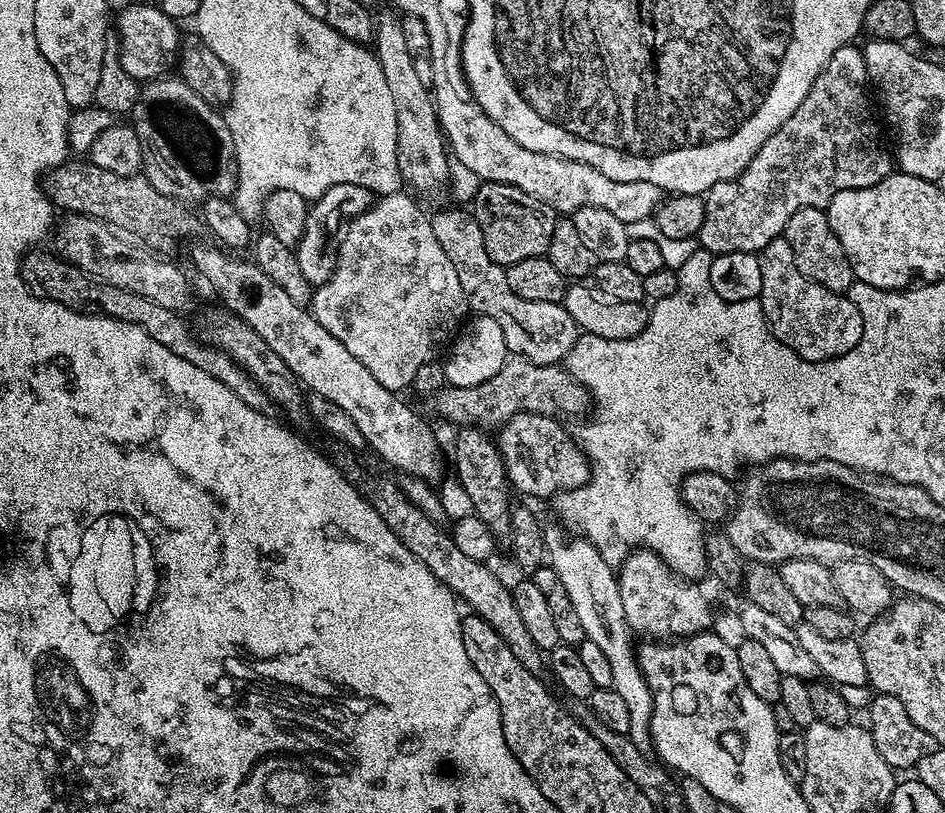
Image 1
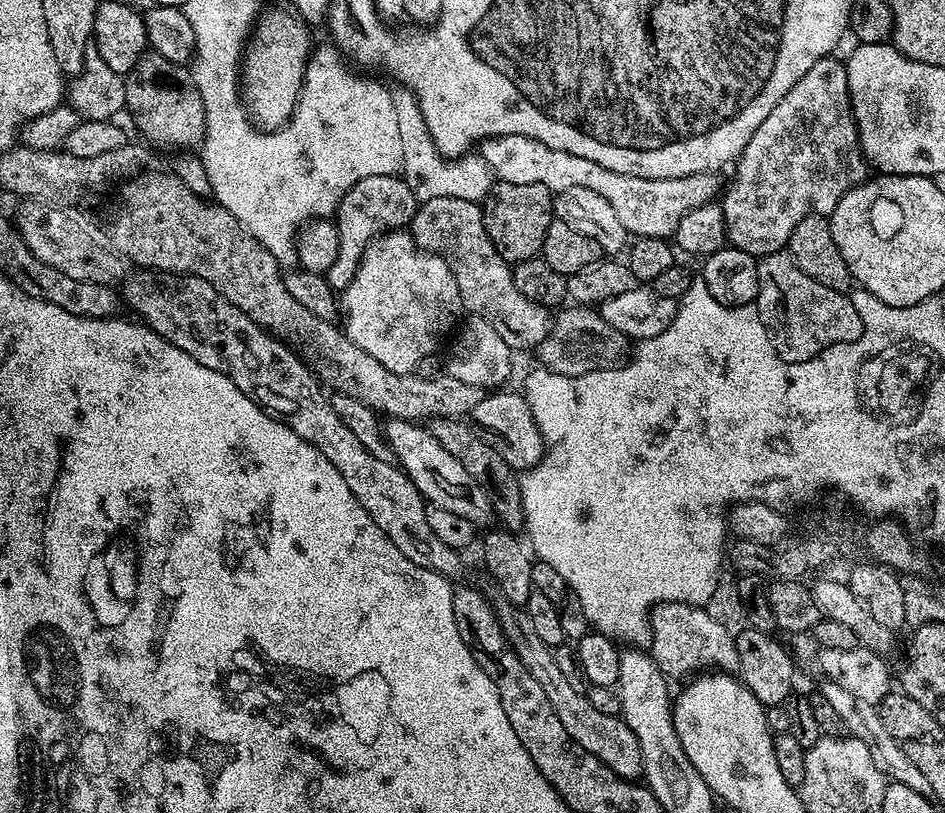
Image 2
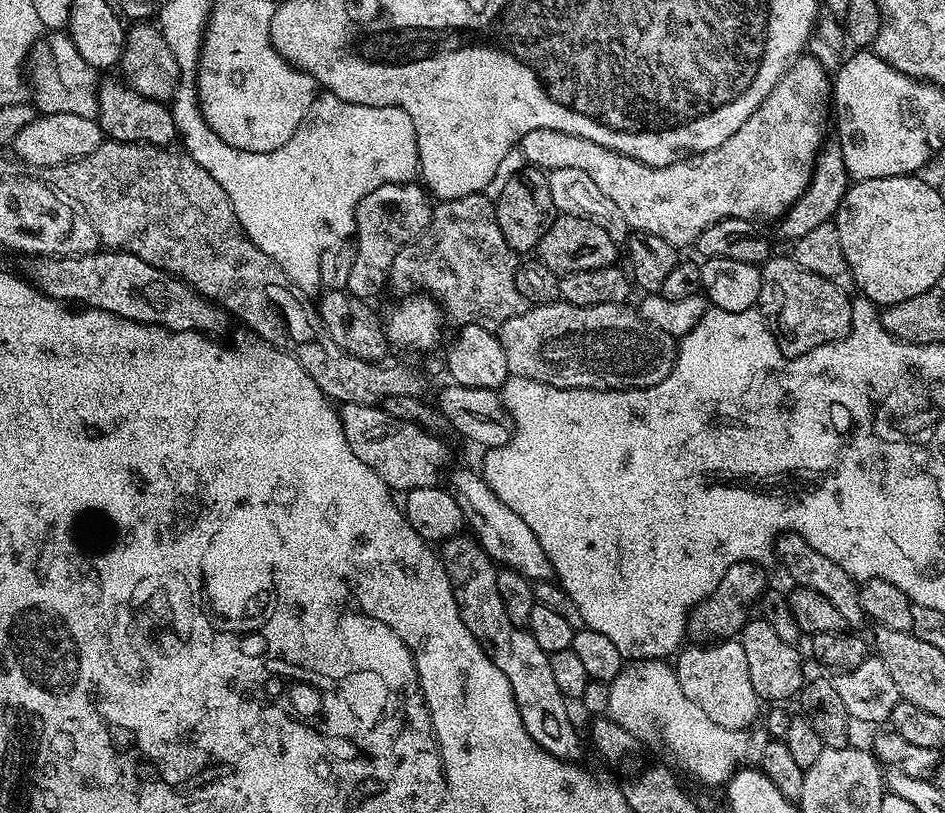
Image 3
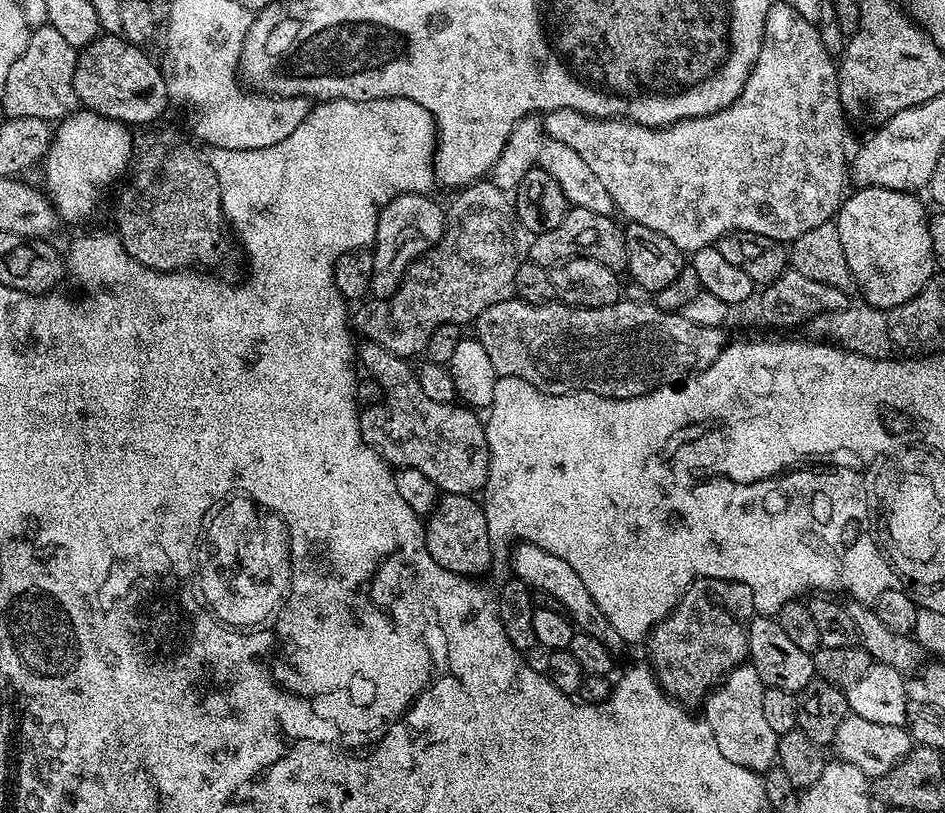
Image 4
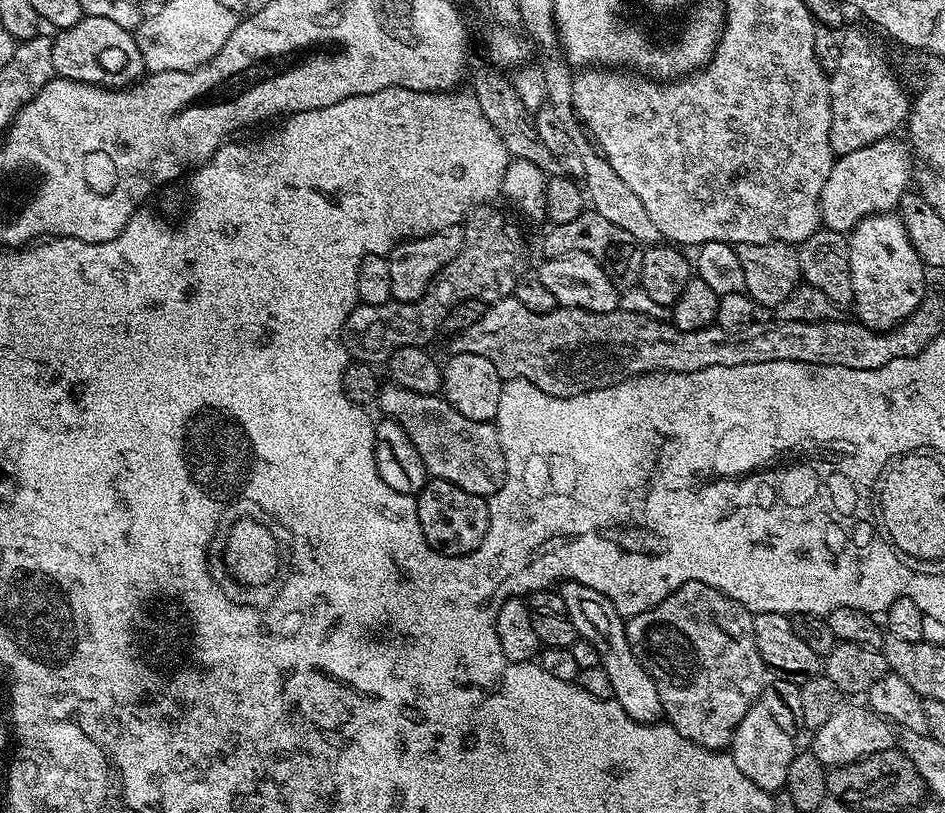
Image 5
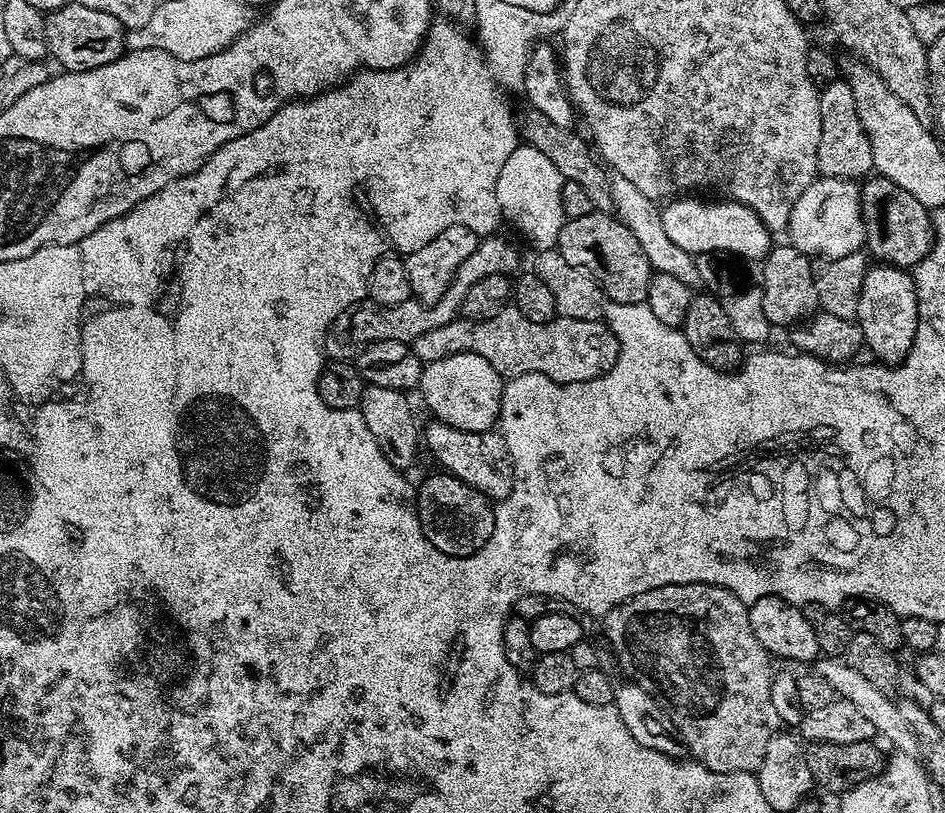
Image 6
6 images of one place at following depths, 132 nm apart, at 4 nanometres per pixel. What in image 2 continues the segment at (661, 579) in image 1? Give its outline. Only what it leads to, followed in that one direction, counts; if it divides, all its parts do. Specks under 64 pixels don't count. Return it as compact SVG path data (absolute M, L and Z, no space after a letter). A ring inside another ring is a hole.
M658 604L650 613L650 655L662 674L691 677L705 670L729 674L738 669L736 641L721 623L710 618L704 606L695 604Z

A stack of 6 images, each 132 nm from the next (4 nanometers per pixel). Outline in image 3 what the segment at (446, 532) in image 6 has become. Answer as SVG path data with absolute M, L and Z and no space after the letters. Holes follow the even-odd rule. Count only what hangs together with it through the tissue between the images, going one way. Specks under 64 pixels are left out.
M468 534L451 536L444 541L442 551L442 567L448 575L460 617L494 666L506 674L506 682L510 682L510 690L514 690L518 714L522 718L522 726L526 726L526 734L530 734L536 745L554 758L579 761L580 736L568 713L569 701L565 700L562 690L558 690L558 681L550 670L550 655L538 646L538 642L534 642L534 638L521 625L510 622L510 614L506 614L506 606L502 606L502 598L498 598L496 561L490 559L482 545Z

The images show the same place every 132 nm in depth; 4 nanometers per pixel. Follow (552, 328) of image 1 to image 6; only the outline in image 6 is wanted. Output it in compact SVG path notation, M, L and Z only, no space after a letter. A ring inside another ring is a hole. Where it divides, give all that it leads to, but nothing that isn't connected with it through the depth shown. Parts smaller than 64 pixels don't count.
M500 234L485 236L477 243L474 254L470 254L470 258L466 258L466 262L458 266L452 285L446 290L446 294L442 294L442 298L438 298L436 304L422 304L415 298L409 298L401 304L375 304L373 300L365 298L351 310L343 312L332 323L330 335L322 344L322 351L328 358L348 355L351 357L361 346L386 342L388 339L411 345L412 341L417 340L426 330L434 330L434 326L446 326L446 322L457 319L462 298L466 298L466 293L470 290L470 286L474 286L474 282L490 274L515 273L517 271L515 268L519 264L520 256L510 241L503 240Z

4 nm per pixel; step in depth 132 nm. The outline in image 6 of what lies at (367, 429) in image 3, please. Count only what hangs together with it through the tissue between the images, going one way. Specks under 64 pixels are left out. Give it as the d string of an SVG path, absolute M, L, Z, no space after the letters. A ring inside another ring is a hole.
M437 420L430 422L424 429L425 447L428 446L449 475L466 482L494 502L505 500L509 496L514 484L513 460L504 436L499 431L464 431Z

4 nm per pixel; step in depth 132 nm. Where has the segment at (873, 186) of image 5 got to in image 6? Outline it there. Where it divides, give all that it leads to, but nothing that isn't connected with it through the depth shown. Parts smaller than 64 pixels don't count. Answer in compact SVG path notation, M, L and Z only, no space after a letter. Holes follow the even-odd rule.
M820 176L802 190L802 198L798 198L790 210L790 222L786 229L787 239L793 248L809 258L833 260L846 258L846 254L854 254L865 247L860 188L854 185L852 180Z

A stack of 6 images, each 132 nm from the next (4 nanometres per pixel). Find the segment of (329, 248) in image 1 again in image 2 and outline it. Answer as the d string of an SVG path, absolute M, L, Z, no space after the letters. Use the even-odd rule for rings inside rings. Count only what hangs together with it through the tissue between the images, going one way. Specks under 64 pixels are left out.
M370 174L370 178L354 182L354 186L346 190L334 213L334 223L338 230L338 258L334 258L334 266L330 266L326 274L329 286L335 290L343 290L354 278L362 262L362 254L372 238L383 232L394 232L411 225L412 215L417 207L418 201L413 191L400 174Z

